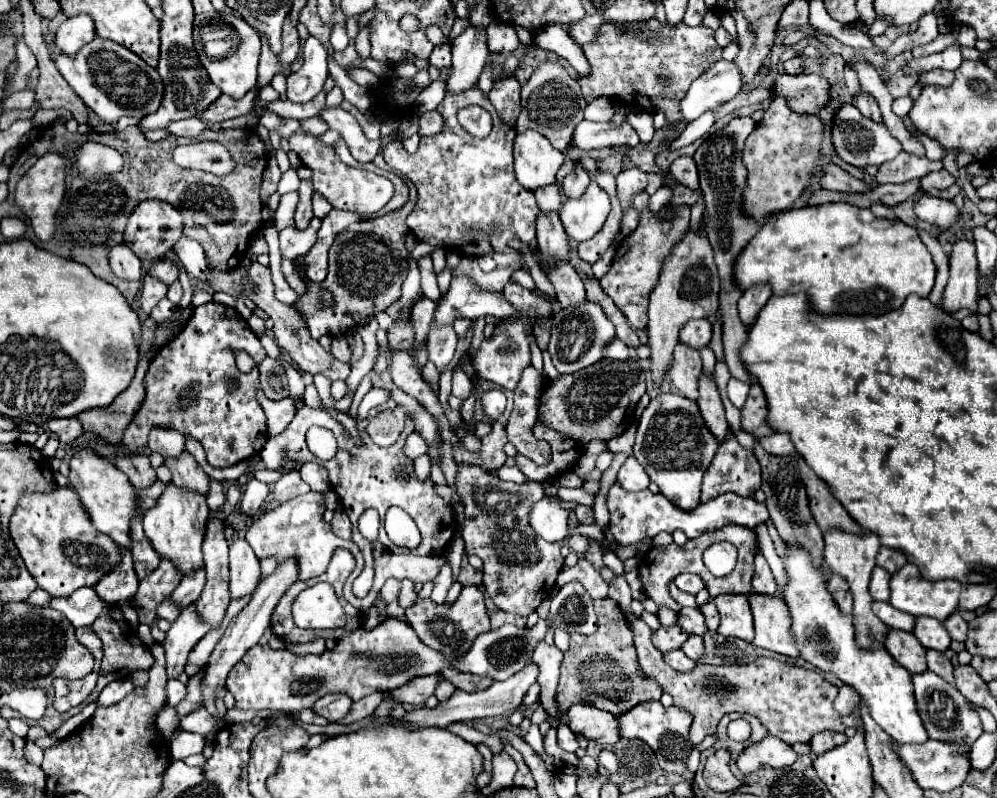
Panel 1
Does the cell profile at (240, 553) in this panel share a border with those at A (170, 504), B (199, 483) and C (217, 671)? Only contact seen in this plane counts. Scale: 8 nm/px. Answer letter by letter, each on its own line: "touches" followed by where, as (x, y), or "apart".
A: apart
B: apart
C: touches (256, 586)

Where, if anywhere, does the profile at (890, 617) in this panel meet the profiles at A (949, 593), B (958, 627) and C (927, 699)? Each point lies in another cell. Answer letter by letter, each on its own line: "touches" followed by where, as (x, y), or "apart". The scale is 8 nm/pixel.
A: touches (901, 610)
B: apart
C: apart

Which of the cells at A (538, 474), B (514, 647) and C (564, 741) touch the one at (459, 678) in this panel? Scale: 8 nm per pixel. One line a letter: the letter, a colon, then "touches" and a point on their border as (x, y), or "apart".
A: apart
B: touches (471, 672)
C: apart

